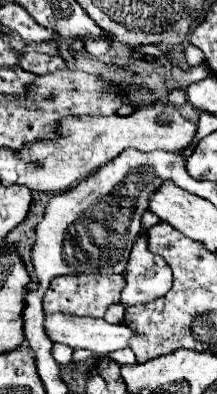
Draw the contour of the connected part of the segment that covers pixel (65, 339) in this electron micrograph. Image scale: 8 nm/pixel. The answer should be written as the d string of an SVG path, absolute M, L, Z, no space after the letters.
M60 312L44 314L44 332L52 342L68 344L70 348L88 348L100 356L126 348L132 330L124 324L108 324L96 318L68 318Z

